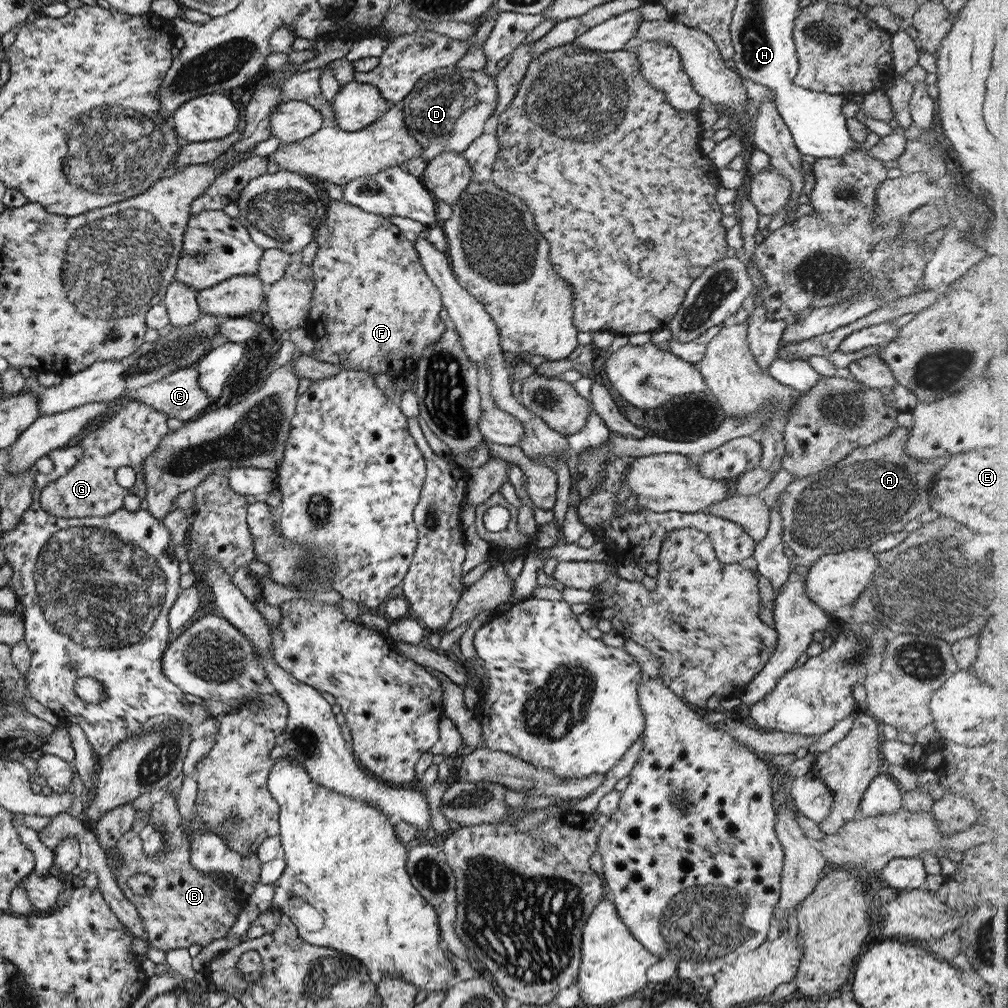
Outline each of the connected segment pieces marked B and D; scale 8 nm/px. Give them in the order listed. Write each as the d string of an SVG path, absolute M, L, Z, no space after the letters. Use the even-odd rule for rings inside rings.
M176 790L165 793L161 800L152 804L147 822L161 834L164 849L162 853L146 855L142 851L136 830L123 833L111 851L120 858L111 874L121 889L126 901L132 902L146 932L145 942L159 950L186 948L199 944L201 948L216 938L223 938L228 928L242 911L242 898L238 888L214 881L203 875L203 871L191 866L188 836L182 829L182 820L176 807ZM135 874L146 874L154 880L154 886L147 896L133 894L126 880Z
M453 65L425 74L409 91L403 102L403 124L421 146L423 162L445 151L462 153L483 132L483 124L491 118L497 105L494 78L481 70L459 70Z

